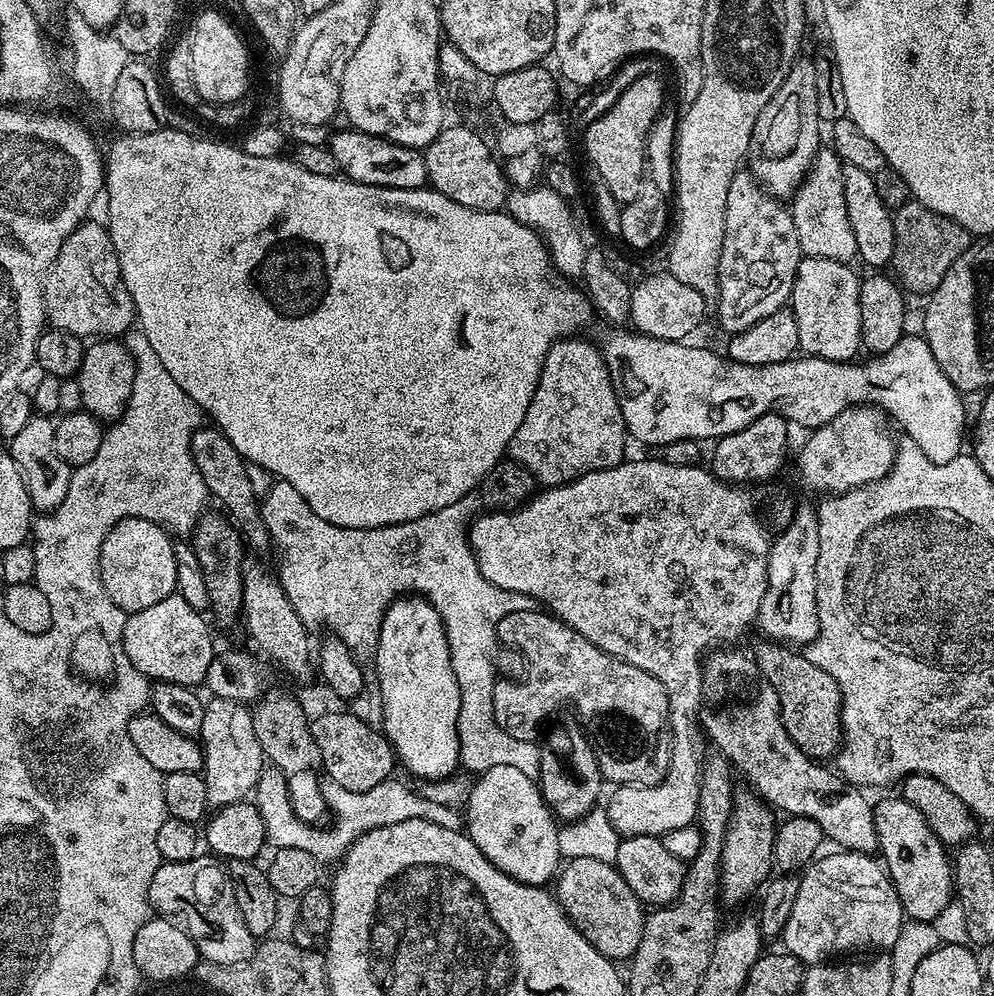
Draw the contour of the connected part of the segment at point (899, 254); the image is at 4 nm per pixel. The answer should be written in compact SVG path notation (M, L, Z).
M909 199L907 204L895 209L894 254L891 267L896 268L894 276L909 293L930 294L946 278L946 270L958 262L960 255L968 249L970 233L958 222L930 210L919 199Z

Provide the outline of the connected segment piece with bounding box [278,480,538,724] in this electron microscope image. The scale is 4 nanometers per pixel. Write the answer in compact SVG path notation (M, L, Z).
M281 480L278 487L280 487L278 579L294 610L301 618L306 618L306 622L310 622L310 630L319 629L321 624L325 624L328 627L327 631L339 638L357 660L371 661L376 654L382 618L393 600L409 594L425 597L434 606L434 610L438 610L446 630L450 658L460 691L458 724L488 724L488 704L493 704L494 686L498 679L496 673L498 622L502 622L502 618L506 618L508 614L535 612L538 605L534 598L526 594L514 594L510 590L502 590L501 587L494 586L494 582L482 578L482 570L478 568L468 542L468 529L483 507L480 492L477 490L464 495L458 502L409 523L391 524L381 528L339 528L318 518L314 510L310 510L306 498L302 498L302 494L298 494L298 490L290 486L290 482Z

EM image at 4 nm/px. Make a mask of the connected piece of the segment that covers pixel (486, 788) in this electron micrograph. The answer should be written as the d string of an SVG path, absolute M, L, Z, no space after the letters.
M494 766L475 777L466 805L466 835L495 868L523 884L547 885L562 864L557 817L545 804L539 783L515 766Z

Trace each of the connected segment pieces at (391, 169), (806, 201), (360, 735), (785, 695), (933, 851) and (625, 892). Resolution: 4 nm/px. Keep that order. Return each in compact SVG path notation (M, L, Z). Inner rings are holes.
M333 131L330 136L330 147L336 159L336 167L347 179L355 184L369 184L379 188L423 188L428 184L428 171L421 149L391 144L390 141L374 134L347 131Z
M821 147L816 153L811 170L791 197L790 211L804 256L830 258L843 264L857 259L858 242L854 242L854 229L851 228L850 217L846 214L844 164L840 155L833 152L831 147Z
M324 712L311 721L314 742L318 742L320 767L327 779L342 786L345 790L354 792L371 791L374 786L384 783L393 775L392 767L397 767L398 757L392 748L392 743L379 727L371 728L360 716L352 712Z
M760 638L750 649L754 668L764 677L770 686L774 686L774 694L778 694L780 717L786 734L807 756L817 762L828 762L835 757L842 747L844 725L840 723L840 710L844 706L844 696L840 687L822 666L814 666L803 651L793 650L775 640Z
M899 794L875 801L872 821L883 867L896 888L905 917L939 921L948 903L954 900L954 864L949 849L934 834L926 818L922 818L922 814L918 814L918 810L914 810L914 806Z
M574 858L559 869L555 877L554 895L570 922L607 960L627 961L642 942L646 919L645 905L626 886L626 878L618 874L615 864L598 862L598 858Z

